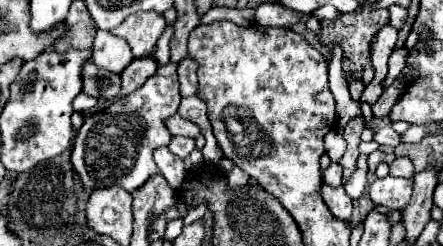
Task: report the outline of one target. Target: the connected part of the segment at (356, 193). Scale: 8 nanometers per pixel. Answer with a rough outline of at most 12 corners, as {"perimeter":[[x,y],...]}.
{"perimeter":[[366,154],[358,158],[358,168],[344,184],[352,200],[360,198],[368,186]]}

